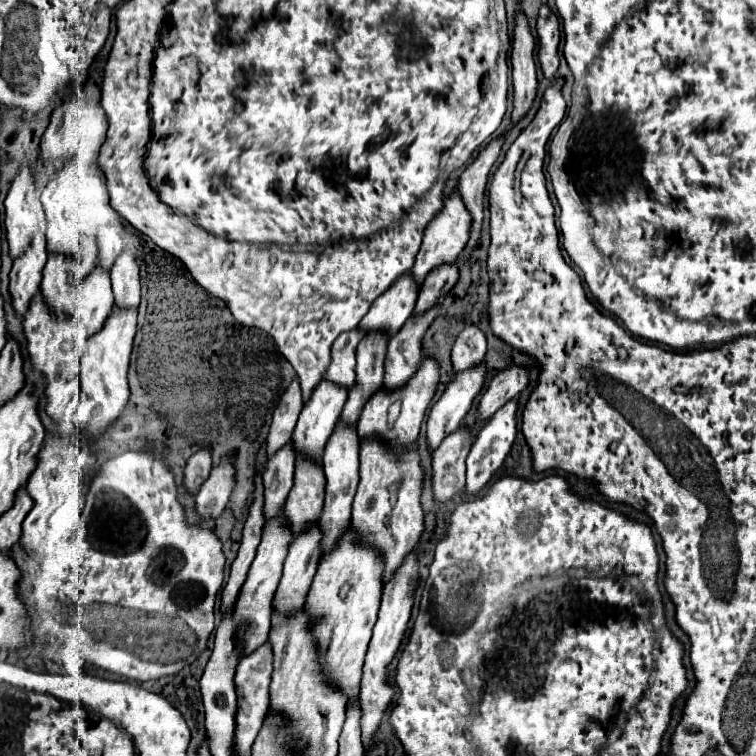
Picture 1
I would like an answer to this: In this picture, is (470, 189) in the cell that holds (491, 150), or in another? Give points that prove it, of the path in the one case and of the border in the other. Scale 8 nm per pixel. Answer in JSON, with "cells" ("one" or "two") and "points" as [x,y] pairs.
{"cells":"one","points":[[476,169]]}

